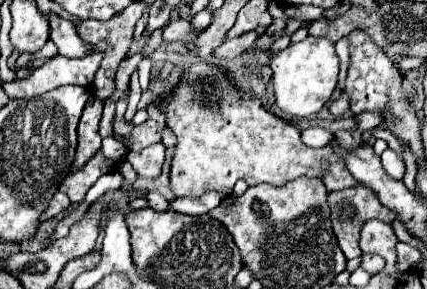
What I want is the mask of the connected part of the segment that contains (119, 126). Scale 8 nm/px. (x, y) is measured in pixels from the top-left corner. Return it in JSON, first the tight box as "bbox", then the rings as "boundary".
{"bbox":[113,100,134,136],"boundary":[[[118,100],[116,102],[113,131],[114,133],[120,134],[122,136],[128,136],[130,134],[130,131],[132,131],[132,129],[134,128],[134,125],[124,119],[126,109],[127,101]]]}

